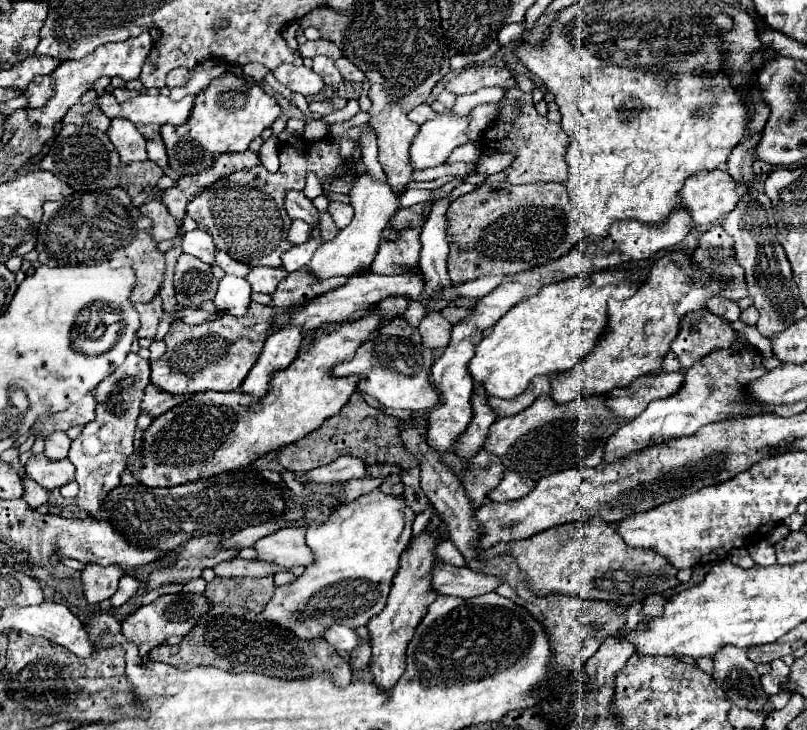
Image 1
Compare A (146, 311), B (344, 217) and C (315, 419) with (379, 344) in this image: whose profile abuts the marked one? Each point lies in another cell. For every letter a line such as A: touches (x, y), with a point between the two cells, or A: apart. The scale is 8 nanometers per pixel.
A: apart
B: apart
C: touches (349, 359)

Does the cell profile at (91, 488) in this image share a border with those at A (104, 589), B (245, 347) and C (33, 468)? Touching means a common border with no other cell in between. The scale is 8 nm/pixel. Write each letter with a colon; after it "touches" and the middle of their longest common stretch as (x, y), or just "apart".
A: apart
B: touches (149, 371)
C: touches (73, 466)

